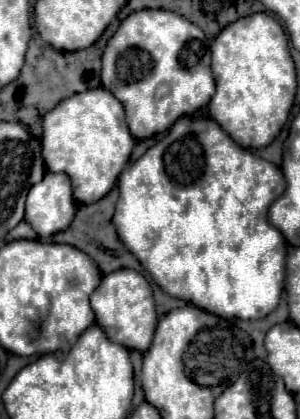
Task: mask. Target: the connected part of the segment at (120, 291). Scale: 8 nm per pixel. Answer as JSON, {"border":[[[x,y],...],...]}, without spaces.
{"border":[[[122,268],[122,270],[106,274],[102,278],[102,286],[98,286],[92,292],[90,304],[96,314],[96,322],[98,322],[98,314],[100,314],[98,324],[106,332],[106,336],[110,336],[110,340],[114,340],[130,350],[142,350],[142,352],[148,350],[154,330],[156,330],[158,316],[156,316],[152,288],[140,272]]]}

